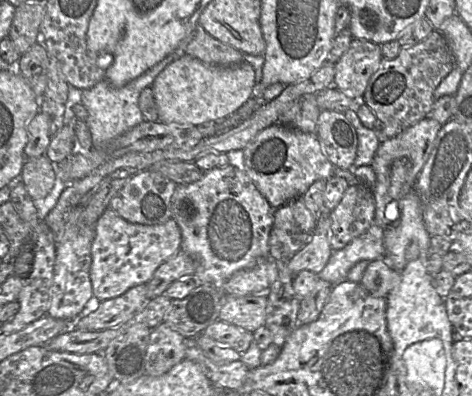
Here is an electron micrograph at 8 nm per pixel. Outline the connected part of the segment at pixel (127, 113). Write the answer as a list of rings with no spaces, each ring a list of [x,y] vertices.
[[[175,53],[169,54],[165,59],[122,87],[114,87],[107,80],[103,80],[90,89],[82,90],[82,104],[88,112],[86,123],[95,150],[106,151],[116,138],[144,121],[139,108],[141,91],[146,87],[151,87],[155,78],[176,59],[178,57]]]

